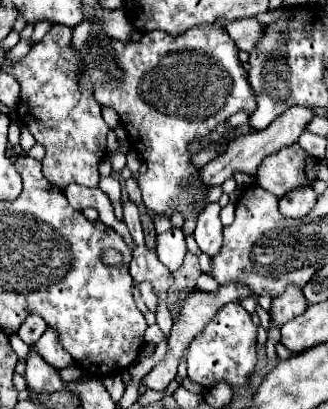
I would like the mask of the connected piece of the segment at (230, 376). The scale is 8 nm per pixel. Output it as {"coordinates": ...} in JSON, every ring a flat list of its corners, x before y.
{"coordinates":[[226,303,192,339,188,349,188,377,204,389,210,389,220,381,238,389,250,381,256,361,256,325,240,303]]}

